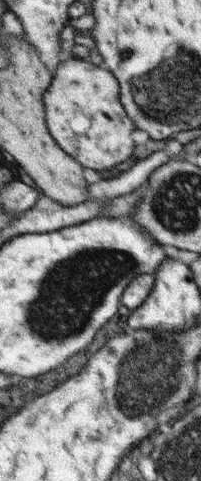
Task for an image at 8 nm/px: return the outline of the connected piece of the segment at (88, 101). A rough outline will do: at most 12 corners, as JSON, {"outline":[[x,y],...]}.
{"outline":[[62,58],[46,89],[54,141],[88,169],[132,155],[112,73]]}

